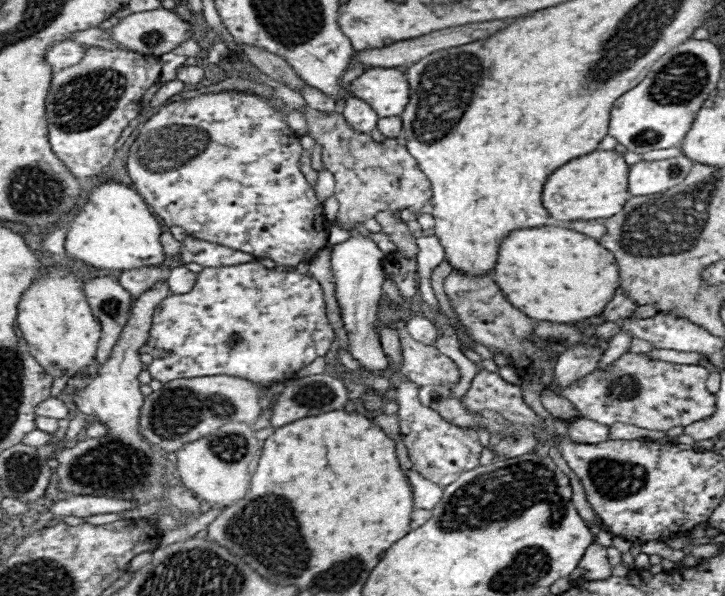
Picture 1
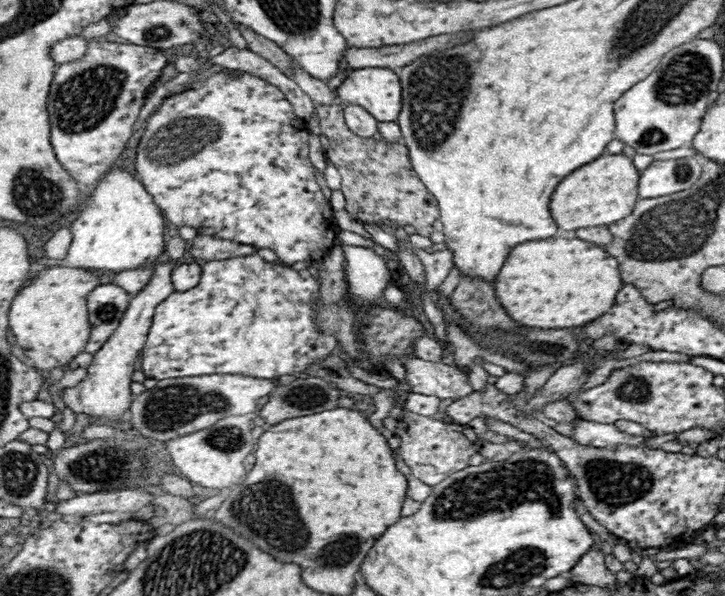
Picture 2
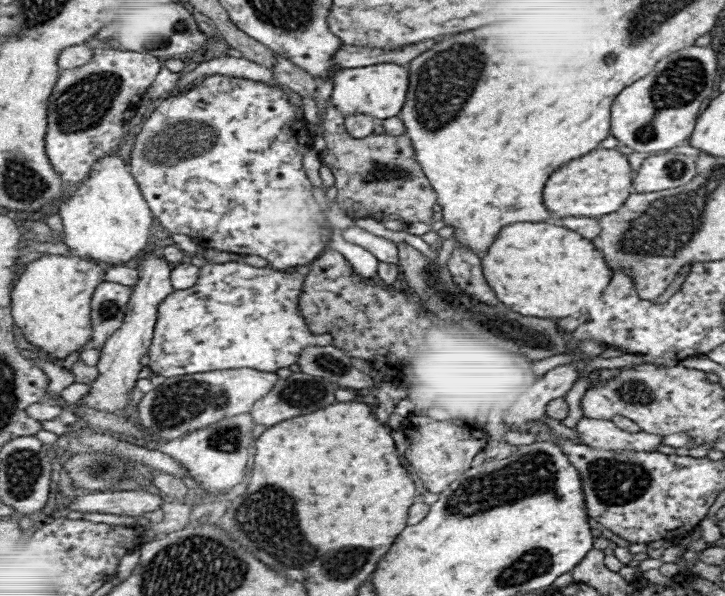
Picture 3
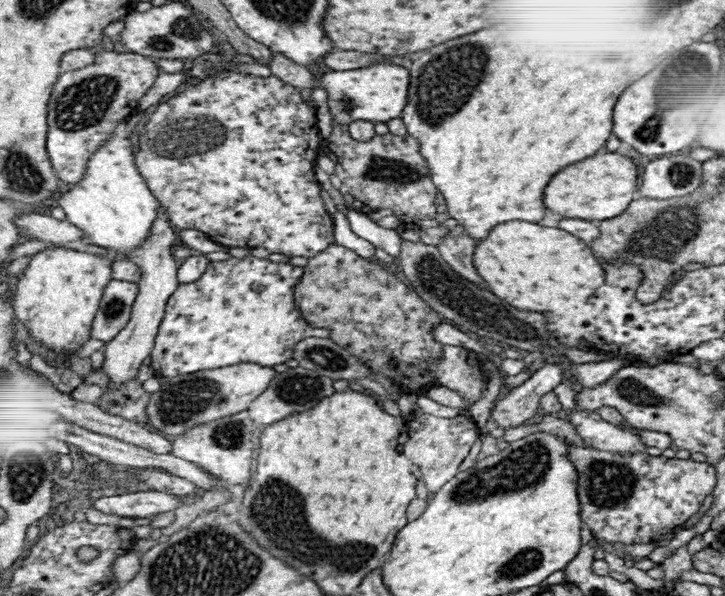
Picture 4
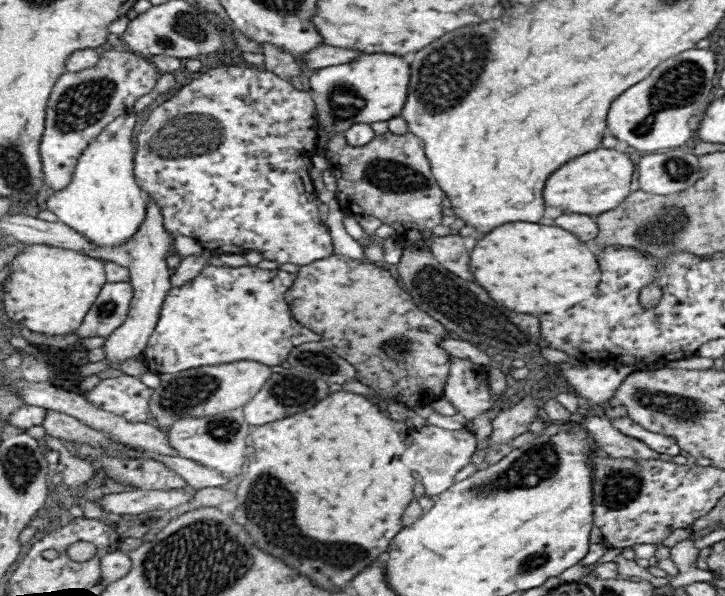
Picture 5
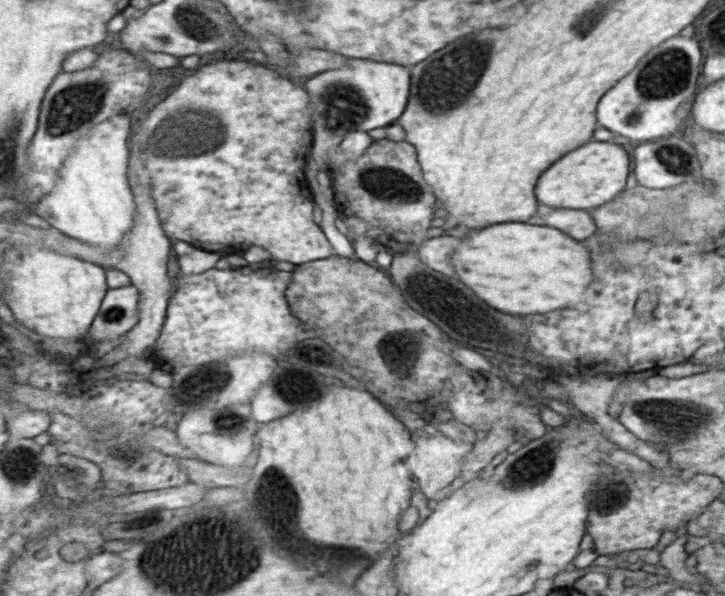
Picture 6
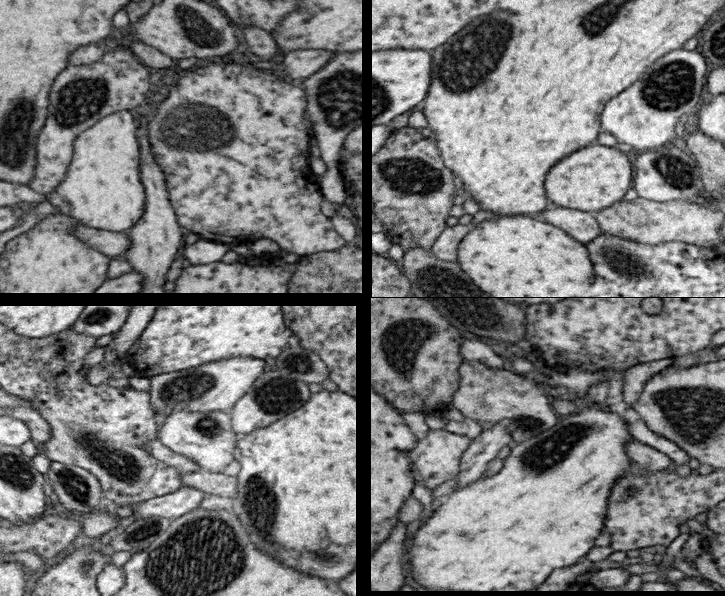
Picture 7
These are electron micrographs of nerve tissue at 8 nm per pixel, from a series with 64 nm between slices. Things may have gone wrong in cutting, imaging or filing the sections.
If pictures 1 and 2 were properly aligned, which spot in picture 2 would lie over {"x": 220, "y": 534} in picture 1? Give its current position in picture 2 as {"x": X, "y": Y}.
{"x": 221, "y": 520}

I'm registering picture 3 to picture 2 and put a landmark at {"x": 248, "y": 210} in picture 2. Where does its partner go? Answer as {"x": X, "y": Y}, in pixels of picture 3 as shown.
{"x": 240, "y": 220}

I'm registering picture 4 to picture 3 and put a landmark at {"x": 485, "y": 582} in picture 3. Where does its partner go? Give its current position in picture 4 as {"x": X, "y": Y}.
{"x": 480, "y": 579}

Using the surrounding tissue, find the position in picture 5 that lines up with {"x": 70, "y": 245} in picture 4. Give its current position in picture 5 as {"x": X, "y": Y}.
{"x": 62, "y": 248}

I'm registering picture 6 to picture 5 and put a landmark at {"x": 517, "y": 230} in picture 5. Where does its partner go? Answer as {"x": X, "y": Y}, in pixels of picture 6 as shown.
{"x": 507, "y": 231}

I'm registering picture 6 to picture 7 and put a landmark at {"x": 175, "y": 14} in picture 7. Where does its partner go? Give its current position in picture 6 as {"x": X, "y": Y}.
{"x": 177, "y": 12}

